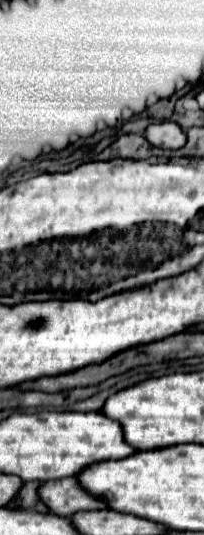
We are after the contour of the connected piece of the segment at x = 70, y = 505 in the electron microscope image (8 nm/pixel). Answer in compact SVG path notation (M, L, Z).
M57 479L47 481L39 489L39 495L43 503L53 511L55 515L75 515L79 511L99 511L107 509L107 503L89 491L85 491L77 479Z

